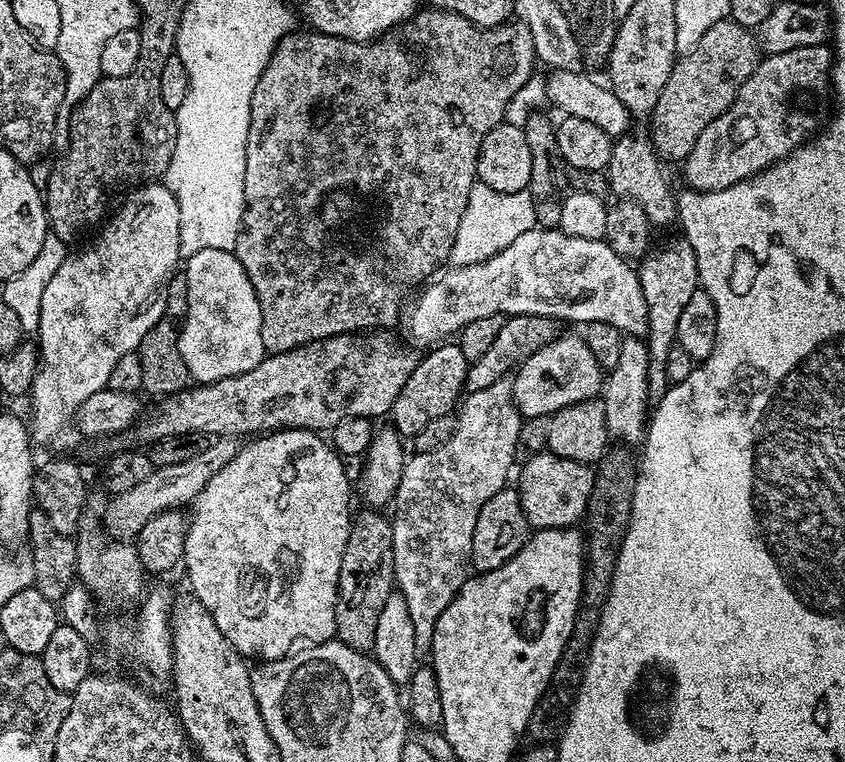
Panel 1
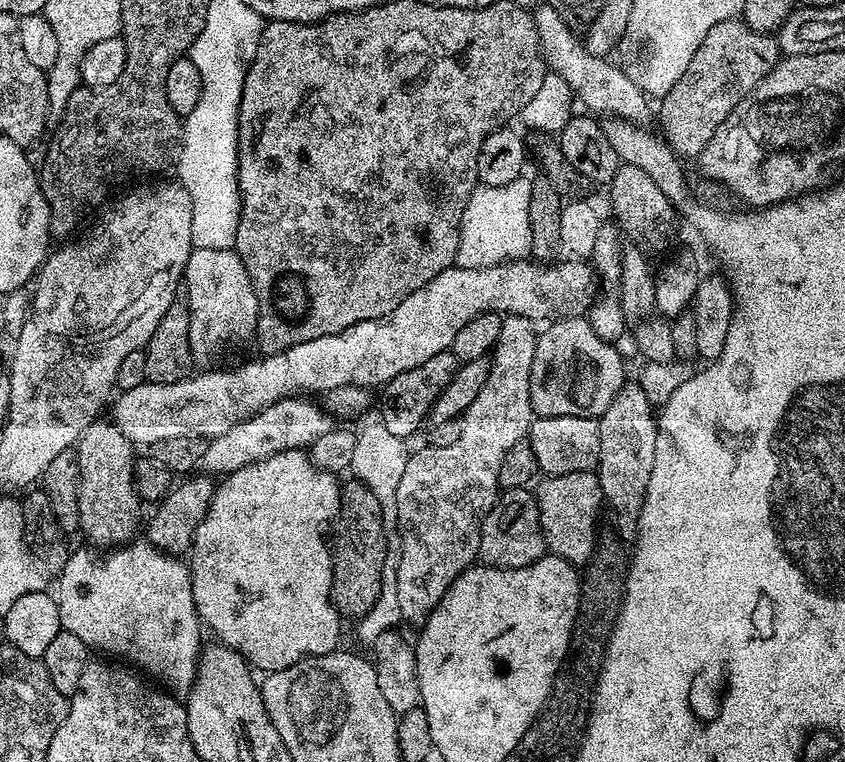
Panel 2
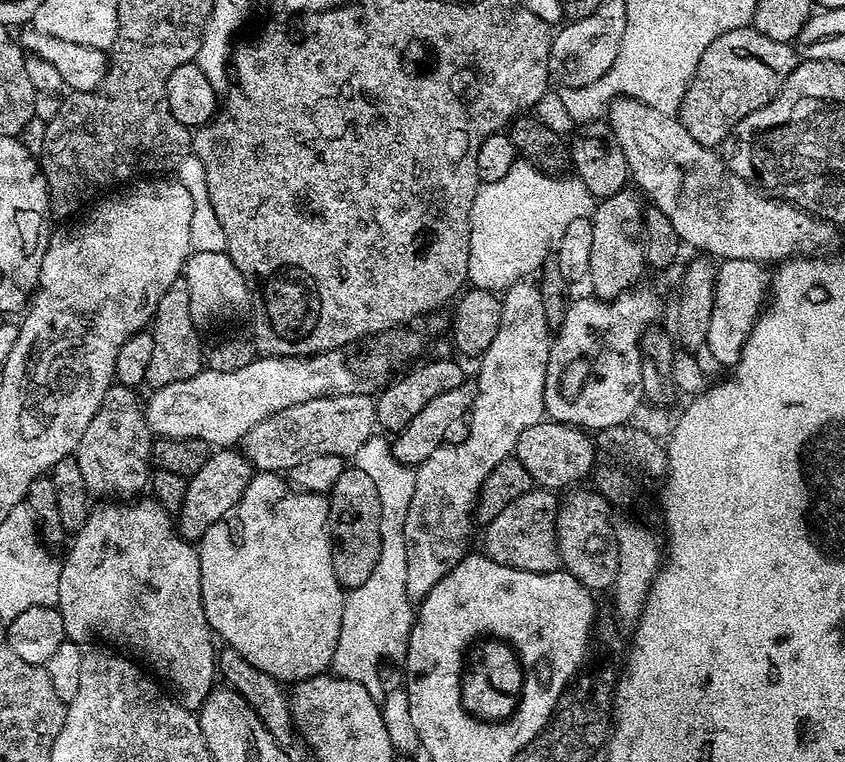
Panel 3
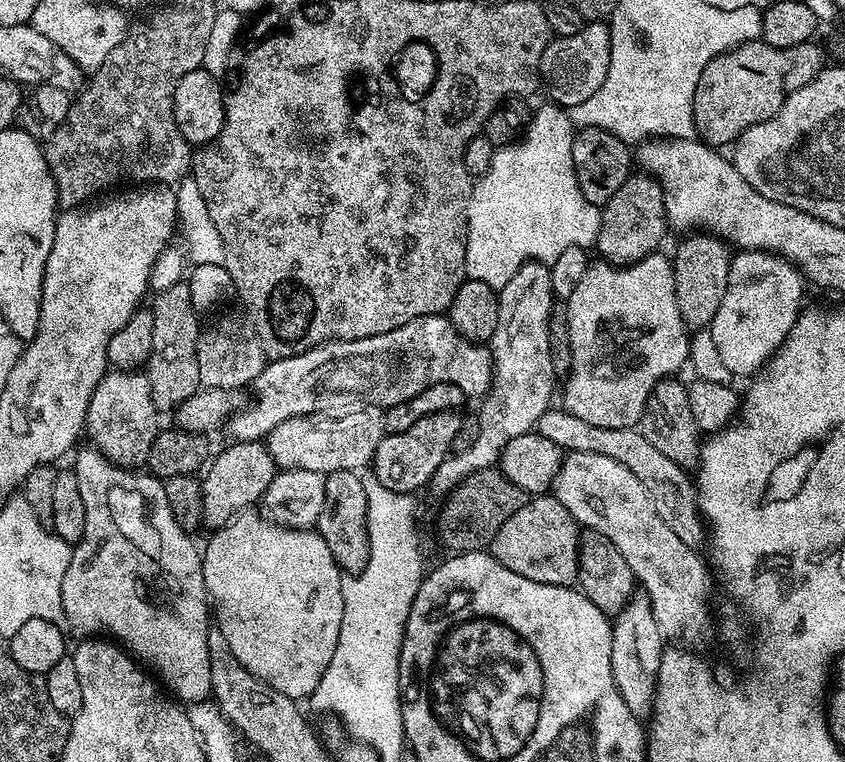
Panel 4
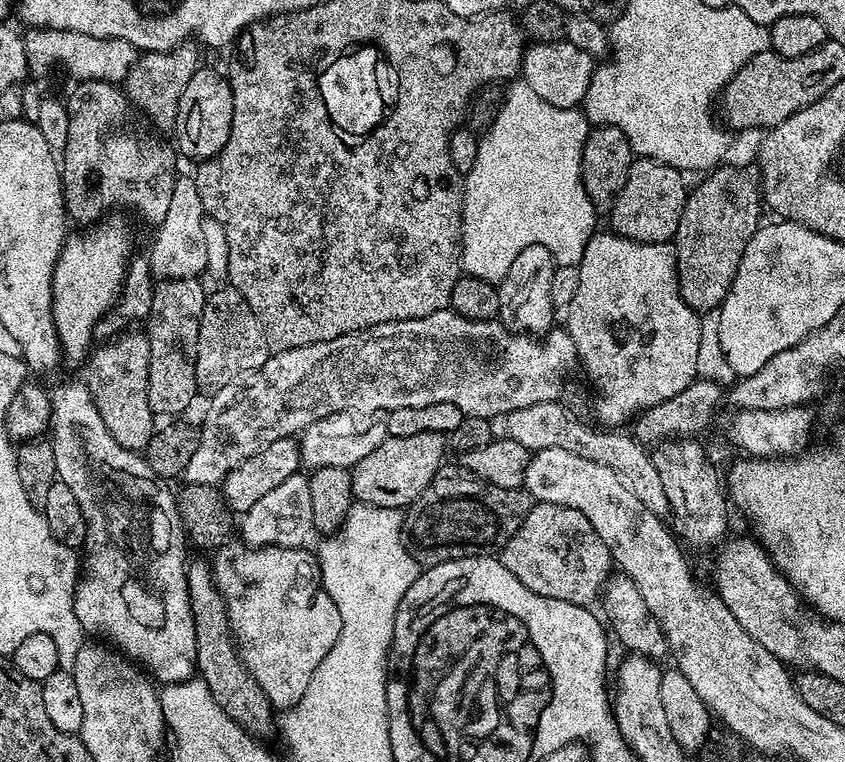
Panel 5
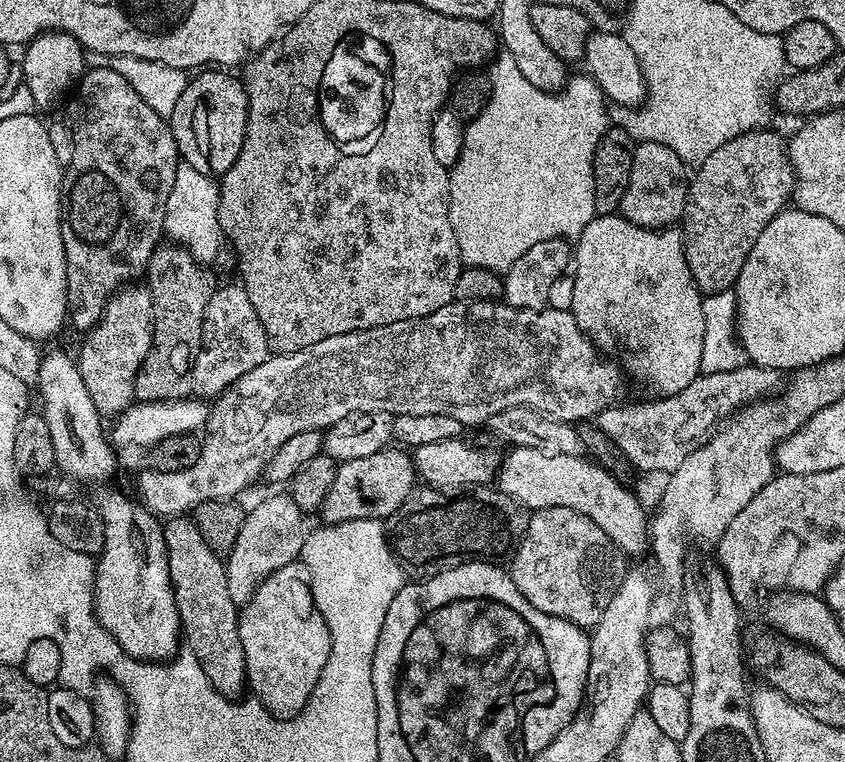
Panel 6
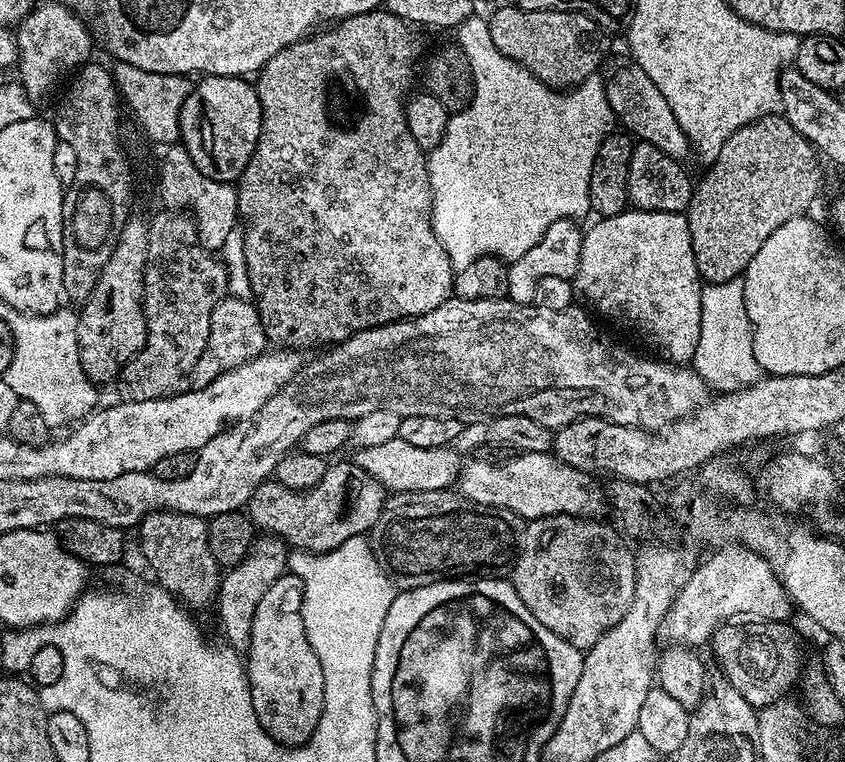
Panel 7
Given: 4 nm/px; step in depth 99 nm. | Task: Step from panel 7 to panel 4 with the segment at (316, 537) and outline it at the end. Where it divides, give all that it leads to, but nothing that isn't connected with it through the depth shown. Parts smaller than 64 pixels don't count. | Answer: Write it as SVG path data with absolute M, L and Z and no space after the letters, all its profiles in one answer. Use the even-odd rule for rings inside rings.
M459 411L430 414L426 418L418 418L410 430L387 433L378 442L376 453L372 455L371 475L382 486L386 486L386 490L419 493L419 488L431 481L434 470L438 470L438 466L442 466L442 462L453 451L452 443L460 432L460 415Z

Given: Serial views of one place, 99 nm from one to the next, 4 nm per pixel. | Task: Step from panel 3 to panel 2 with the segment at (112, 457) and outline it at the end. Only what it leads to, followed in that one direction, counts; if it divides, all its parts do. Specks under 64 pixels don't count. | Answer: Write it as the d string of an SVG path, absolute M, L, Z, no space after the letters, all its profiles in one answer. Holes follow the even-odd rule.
M97 418L97 420L95 420L95 422L89 426L82 435L80 435L80 439L74 448L76 457L78 458L78 470L80 471L80 481L78 482L78 514L80 515L79 531L81 533L85 532L85 534L96 544L116 544L112 546L120 546L123 545L120 544L123 540L128 540L135 534L136 527L138 527L139 524L141 527L142 516L140 520L140 507L142 507L142 501L140 495L136 492L136 480L132 476L132 466L134 463L134 455L132 456L132 451L134 451L134 445L131 440L125 438L122 434L122 430L118 430L114 422L109 422L107 419L105 420L106 421L104 421L104 418Z

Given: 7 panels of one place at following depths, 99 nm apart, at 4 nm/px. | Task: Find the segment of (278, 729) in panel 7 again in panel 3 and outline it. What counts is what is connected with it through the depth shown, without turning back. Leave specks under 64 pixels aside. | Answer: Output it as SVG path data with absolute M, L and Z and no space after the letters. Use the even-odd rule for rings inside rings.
M257 471L252 480L246 486L246 490L228 515L223 516L206 534L198 541L200 554L200 581L202 582L202 606L208 619L208 625L213 633L225 641L227 647L233 648L250 666L257 668L262 674L272 676L281 682L297 682L309 680L312 676L329 671L334 650L338 646L338 634L342 630L342 610L344 609L345 589L341 588L338 578L334 574L334 562L332 561L332 538L328 531L328 501L319 492L301 490L293 486L287 479L283 480L279 471Z

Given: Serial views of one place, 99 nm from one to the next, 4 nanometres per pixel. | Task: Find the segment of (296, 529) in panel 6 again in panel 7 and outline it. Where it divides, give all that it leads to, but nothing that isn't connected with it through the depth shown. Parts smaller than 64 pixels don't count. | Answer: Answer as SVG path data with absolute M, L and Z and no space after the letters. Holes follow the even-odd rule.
M264 534L253 543L251 552L248 553L238 566L227 569L223 573L220 581L220 594L218 597L218 609L220 608L220 626L224 630L227 647L233 648L237 654L244 654L251 649L252 631L254 630L254 614L258 610L258 602L262 602L262 594L266 594L266 590L270 590L270 586L274 586L274 582L278 582L278 578L285 575L288 569L288 556L290 553L289 545L283 540L272 534Z

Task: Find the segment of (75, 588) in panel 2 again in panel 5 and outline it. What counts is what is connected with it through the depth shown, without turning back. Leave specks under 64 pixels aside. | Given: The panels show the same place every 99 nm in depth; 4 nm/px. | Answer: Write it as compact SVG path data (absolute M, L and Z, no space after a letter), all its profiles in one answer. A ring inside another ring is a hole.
M87 383L64 384L61 388L51 389L52 419L50 421L50 443L54 450L54 466L56 475L70 491L74 498L78 498L78 506L82 506L82 514L86 518L88 540L82 549L82 575L76 581L74 594L74 612L78 622L84 627L89 637L99 638L107 642L115 651L125 655L135 662L145 673L150 674L153 681L165 684L181 684L183 680L191 680L197 675L196 671L196 635L194 634L194 614L190 608L190 590L188 589L188 561L190 553L184 549L186 533L180 522L180 515L176 509L176 497L173 489L168 489L167 483L150 470L147 460L140 452L131 452L128 448L118 446L114 442L114 434L106 430L106 422L102 422L102 414L98 414L98 406L94 406L92 395L88 393Z

